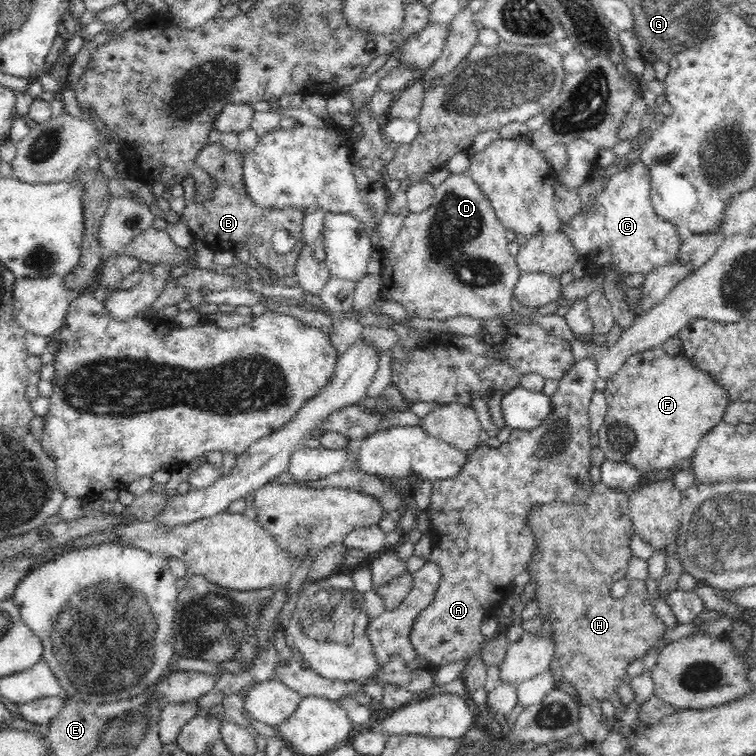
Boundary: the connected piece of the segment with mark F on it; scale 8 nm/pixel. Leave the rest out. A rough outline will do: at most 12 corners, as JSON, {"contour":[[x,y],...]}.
{"contour":[[662,345],[605,381],[607,460],[691,459],[728,393]]}

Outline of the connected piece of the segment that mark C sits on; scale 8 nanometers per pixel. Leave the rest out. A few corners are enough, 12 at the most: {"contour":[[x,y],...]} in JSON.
{"contour":[[620,169],[564,223],[590,273],[645,275],[678,261],[678,227],[658,217],[652,174]]}

